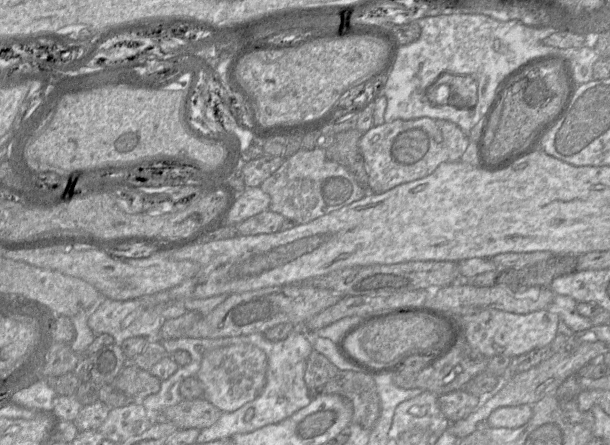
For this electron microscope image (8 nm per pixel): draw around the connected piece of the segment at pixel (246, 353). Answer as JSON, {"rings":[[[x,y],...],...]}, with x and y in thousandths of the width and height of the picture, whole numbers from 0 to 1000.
{"rings":[[[407,771],[336,789],[321,849],[331,861],[333,894],[362,926],[382,926],[415,901],[436,861],[438,800],[431,787]]]}

